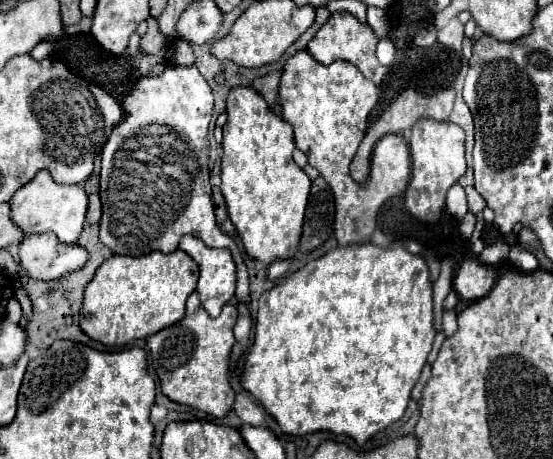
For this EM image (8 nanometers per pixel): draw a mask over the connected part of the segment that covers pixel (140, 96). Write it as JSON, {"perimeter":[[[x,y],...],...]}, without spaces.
{"perimeter":[[[167,66],[157,78],[141,78],[135,90],[123,102],[123,120],[113,128],[105,148],[101,166],[101,202],[103,218],[99,238],[115,254],[141,256],[149,252],[175,252],[181,236],[193,234],[201,238],[209,248],[229,248],[239,266],[237,302],[249,306],[249,282],[243,258],[235,242],[217,226],[215,206],[211,200],[209,184],[209,138],[207,128],[213,110],[213,94],[207,80],[195,66]]]}

